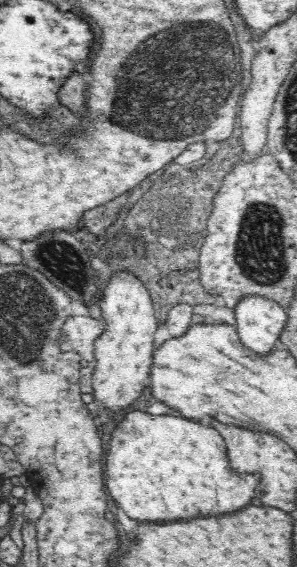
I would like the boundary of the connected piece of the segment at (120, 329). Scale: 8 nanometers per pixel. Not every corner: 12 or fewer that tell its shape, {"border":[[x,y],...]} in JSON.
{"border":[[115,272],[98,302],[94,397],[103,418],[149,387],[151,294]]}

